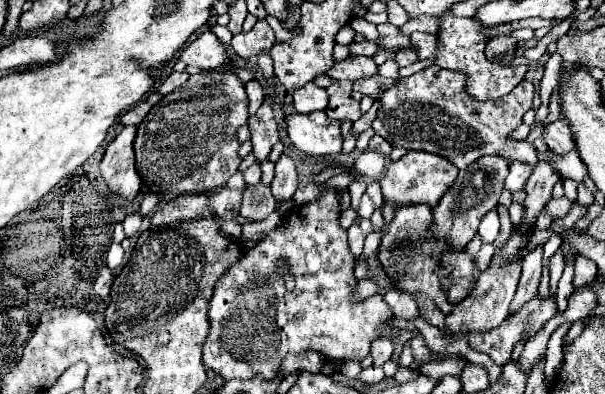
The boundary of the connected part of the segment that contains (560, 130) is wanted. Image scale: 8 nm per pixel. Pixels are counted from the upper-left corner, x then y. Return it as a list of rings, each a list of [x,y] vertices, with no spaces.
[[[557,120],[551,124],[533,122],[531,134],[535,134],[535,138],[543,138],[545,144],[559,156],[575,150],[575,142],[573,142],[573,136],[571,136],[565,120]]]

